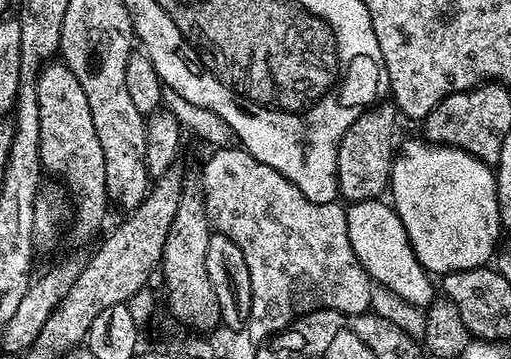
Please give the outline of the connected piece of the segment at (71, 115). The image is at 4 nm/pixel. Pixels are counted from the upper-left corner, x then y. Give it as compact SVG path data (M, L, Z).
M52 60L39 72L37 108L41 108L41 164L48 175L60 174L75 205L71 230L79 238L91 238L104 229L109 195L105 184L105 152L93 128L93 112L81 80L62 60Z

